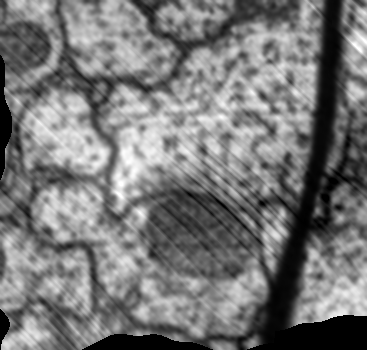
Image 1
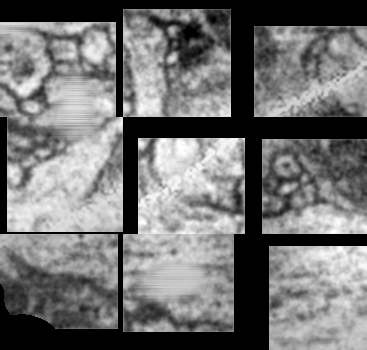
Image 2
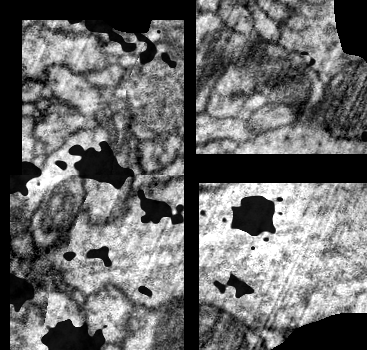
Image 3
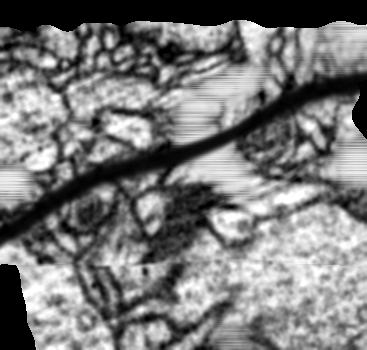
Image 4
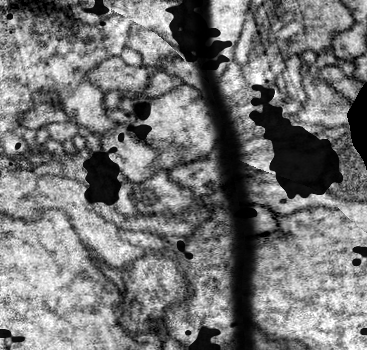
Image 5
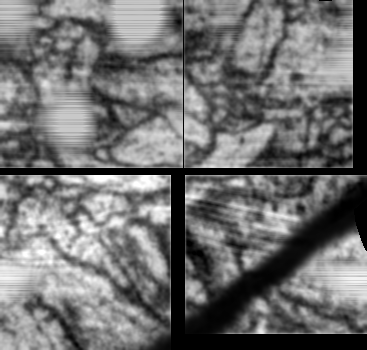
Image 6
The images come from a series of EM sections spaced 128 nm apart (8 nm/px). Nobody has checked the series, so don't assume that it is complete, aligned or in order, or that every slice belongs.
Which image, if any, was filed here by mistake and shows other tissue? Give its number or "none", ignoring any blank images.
1

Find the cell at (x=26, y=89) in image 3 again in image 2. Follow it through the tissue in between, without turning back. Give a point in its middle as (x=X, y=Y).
(x=61, y=51)

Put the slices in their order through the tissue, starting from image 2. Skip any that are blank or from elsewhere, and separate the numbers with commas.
2, 3, 4, 5, 6

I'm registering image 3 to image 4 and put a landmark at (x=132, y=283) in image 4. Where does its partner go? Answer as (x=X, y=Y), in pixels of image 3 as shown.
(x=83, y=245)

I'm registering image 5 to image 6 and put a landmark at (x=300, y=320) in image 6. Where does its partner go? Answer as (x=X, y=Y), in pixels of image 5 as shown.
(x=291, y=349)

